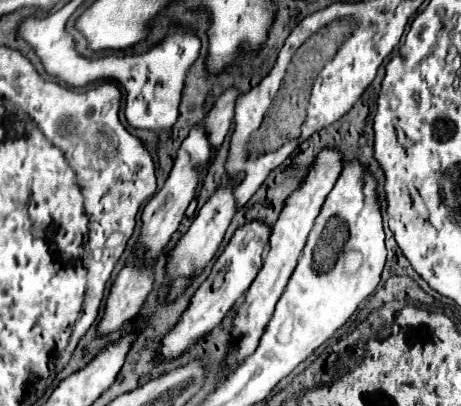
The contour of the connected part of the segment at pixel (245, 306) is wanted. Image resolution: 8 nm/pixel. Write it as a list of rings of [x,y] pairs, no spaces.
[[[324,149],[312,163],[312,169],[306,177],[306,183],[302,183],[300,189],[296,189],[290,197],[288,203],[284,207],[284,211],[280,213],[280,219],[276,223],[276,227],[272,227],[272,235],[270,235],[270,251],[264,257],[264,265],[258,273],[258,277],[254,279],[254,283],[250,285],[250,289],[246,291],[246,299],[240,305],[240,311],[236,315],[236,331],[234,335],[240,335],[240,343],[236,343],[236,349],[230,353],[228,365],[230,369],[236,369],[238,363],[248,357],[252,351],[256,351],[256,343],[260,341],[260,335],[264,333],[264,327],[268,325],[268,319],[272,317],[274,305],[278,303],[280,295],[284,293],[284,287],[298,263],[300,251],[304,249],[306,237],[314,225],[316,215],[320,213],[320,207],[326,199],[326,195],[332,191],[340,171],[342,171],[342,155],[334,149]]]

